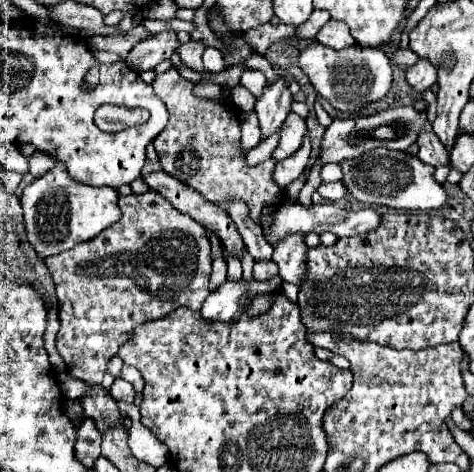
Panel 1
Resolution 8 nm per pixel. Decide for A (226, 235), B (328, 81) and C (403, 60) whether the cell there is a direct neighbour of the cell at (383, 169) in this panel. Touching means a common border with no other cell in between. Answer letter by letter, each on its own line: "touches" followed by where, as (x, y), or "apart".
A: apart
B: apart
C: apart

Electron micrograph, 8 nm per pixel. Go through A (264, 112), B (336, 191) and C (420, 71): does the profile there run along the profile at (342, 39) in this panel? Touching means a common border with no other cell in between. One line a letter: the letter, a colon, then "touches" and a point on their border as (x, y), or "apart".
A: apart
B: apart
C: apart

